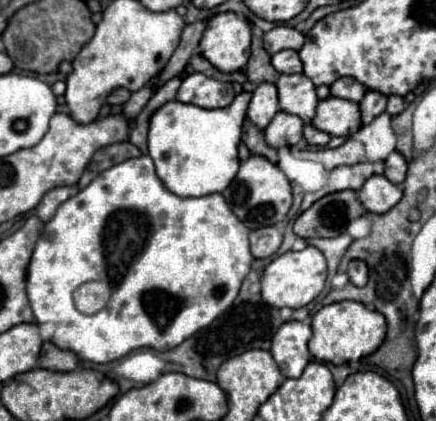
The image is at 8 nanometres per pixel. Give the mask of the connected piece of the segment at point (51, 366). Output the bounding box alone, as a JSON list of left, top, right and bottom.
[39,342,79,372]

